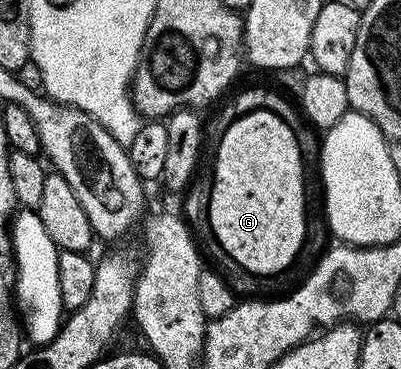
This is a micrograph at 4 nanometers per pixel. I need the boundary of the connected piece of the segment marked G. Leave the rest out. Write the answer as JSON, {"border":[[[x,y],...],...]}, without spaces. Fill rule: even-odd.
{"border":[[[250,111],[234,119],[218,136],[219,152],[215,155],[215,184],[211,187],[209,208],[211,228],[229,257],[255,277],[285,270],[298,257],[307,235],[308,192],[303,178],[303,154],[299,151],[295,127],[285,120],[283,115],[274,115],[272,111]]]}

